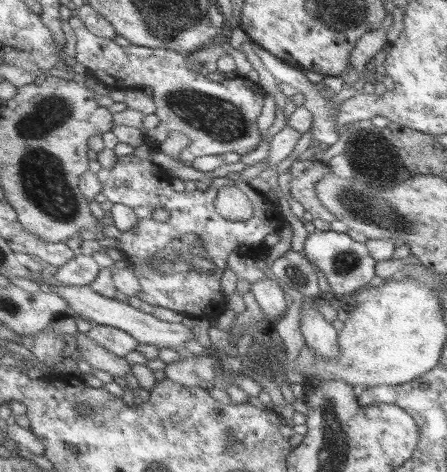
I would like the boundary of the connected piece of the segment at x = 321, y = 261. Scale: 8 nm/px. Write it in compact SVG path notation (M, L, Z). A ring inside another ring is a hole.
M314 231L307 237L302 253L310 261L312 267L318 268L324 273L334 291L332 293L336 293L339 298L344 300L352 292L368 287L370 279L375 275L377 262L368 255L366 245L357 243L344 232Z

